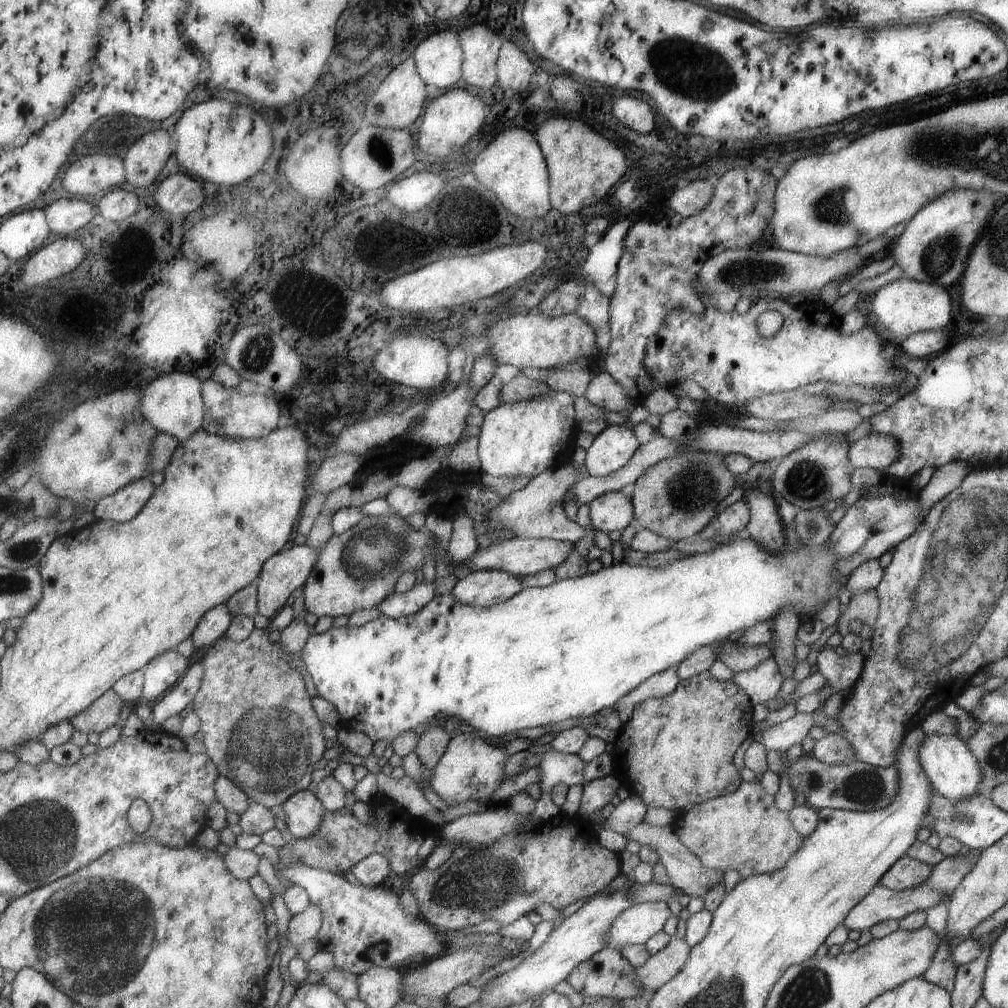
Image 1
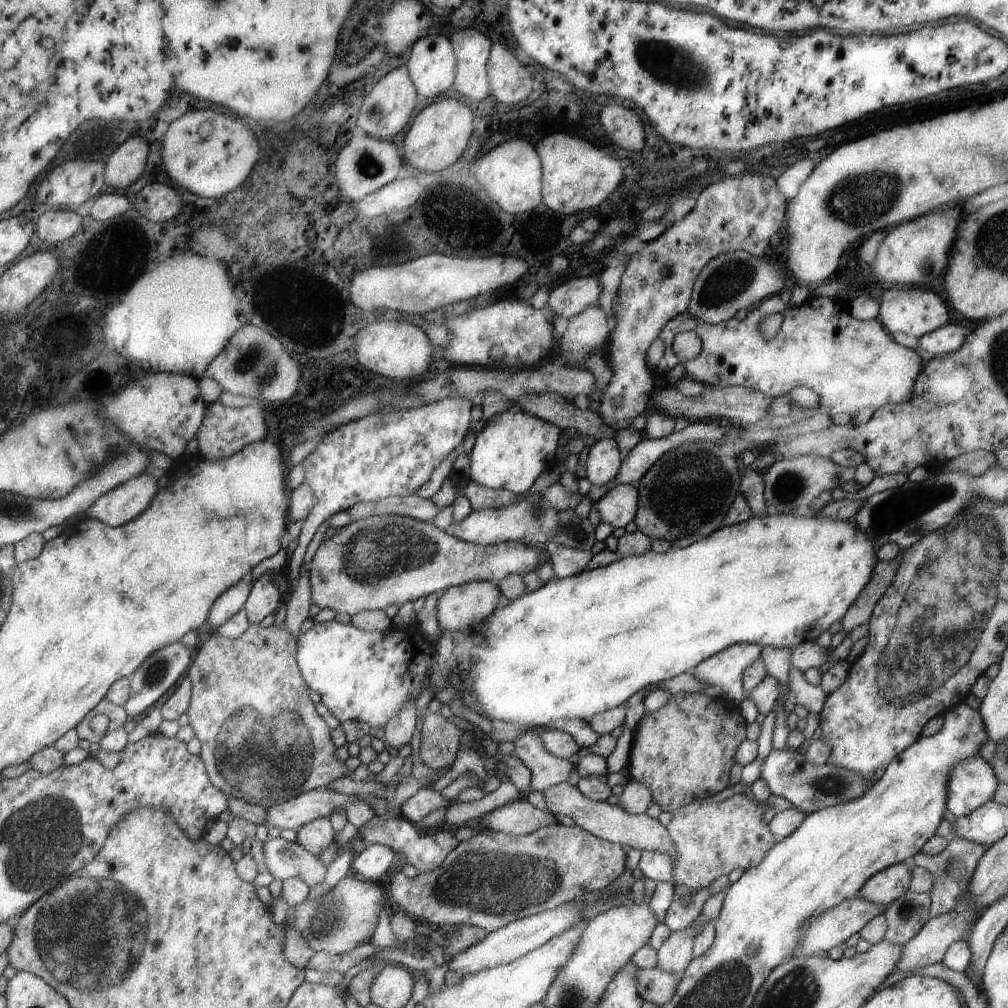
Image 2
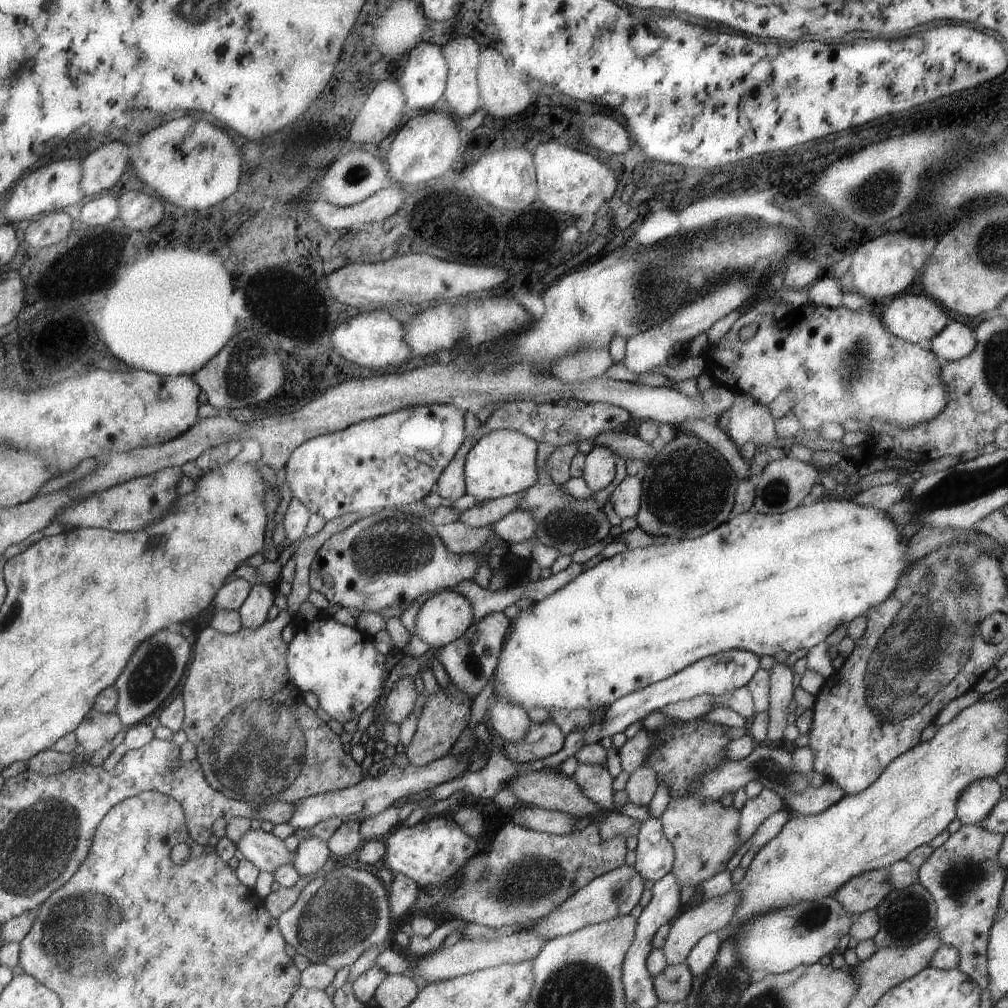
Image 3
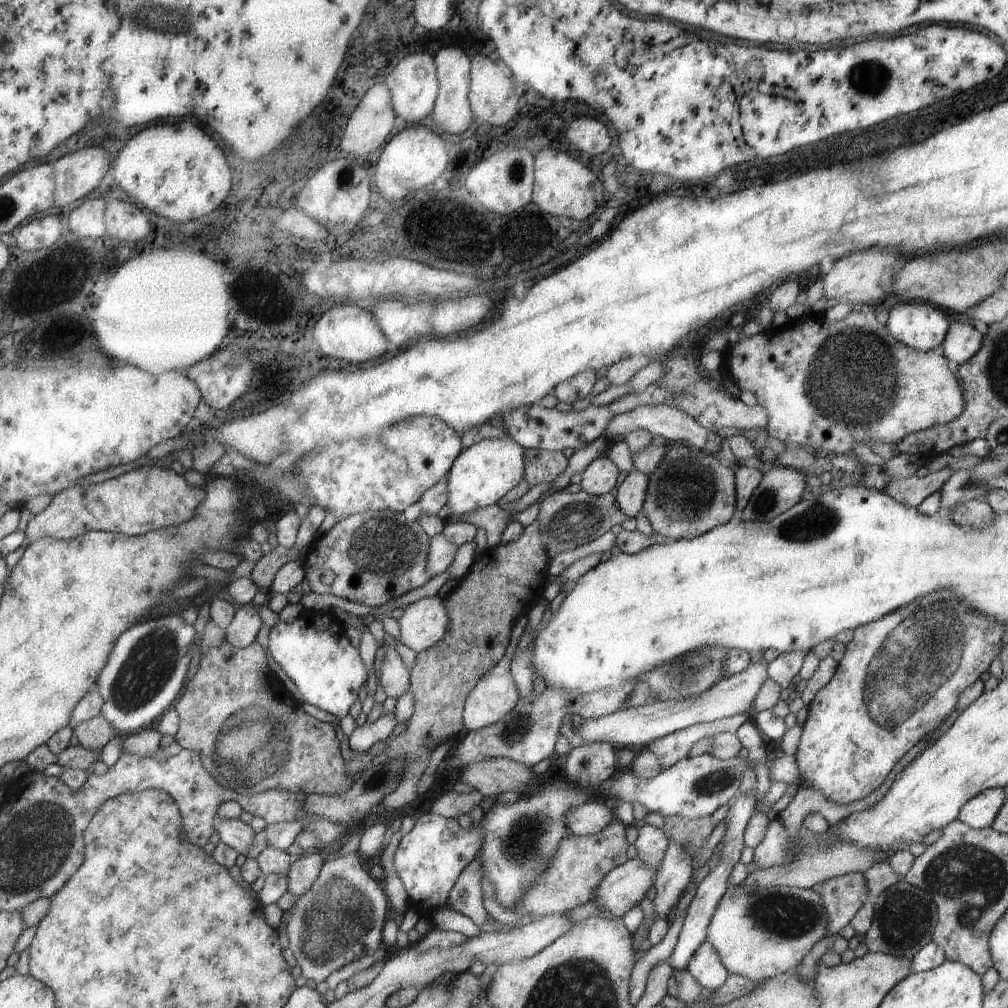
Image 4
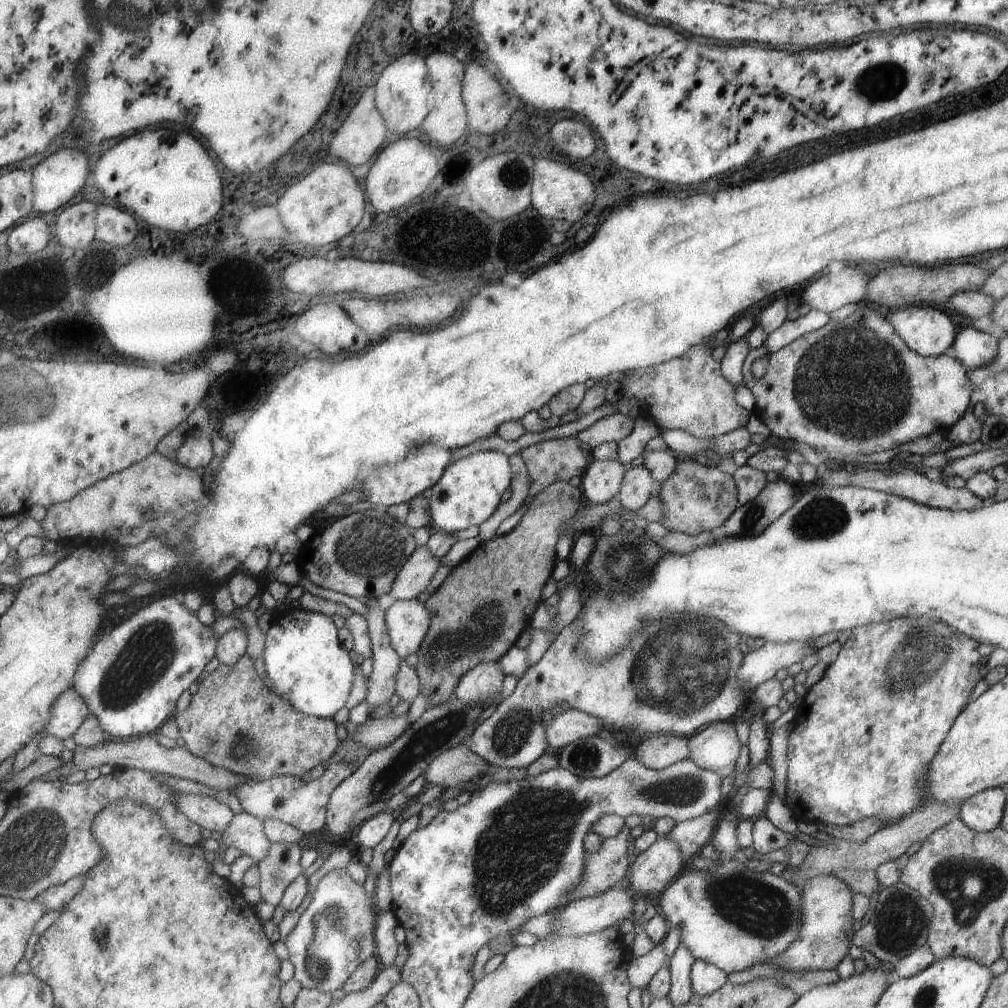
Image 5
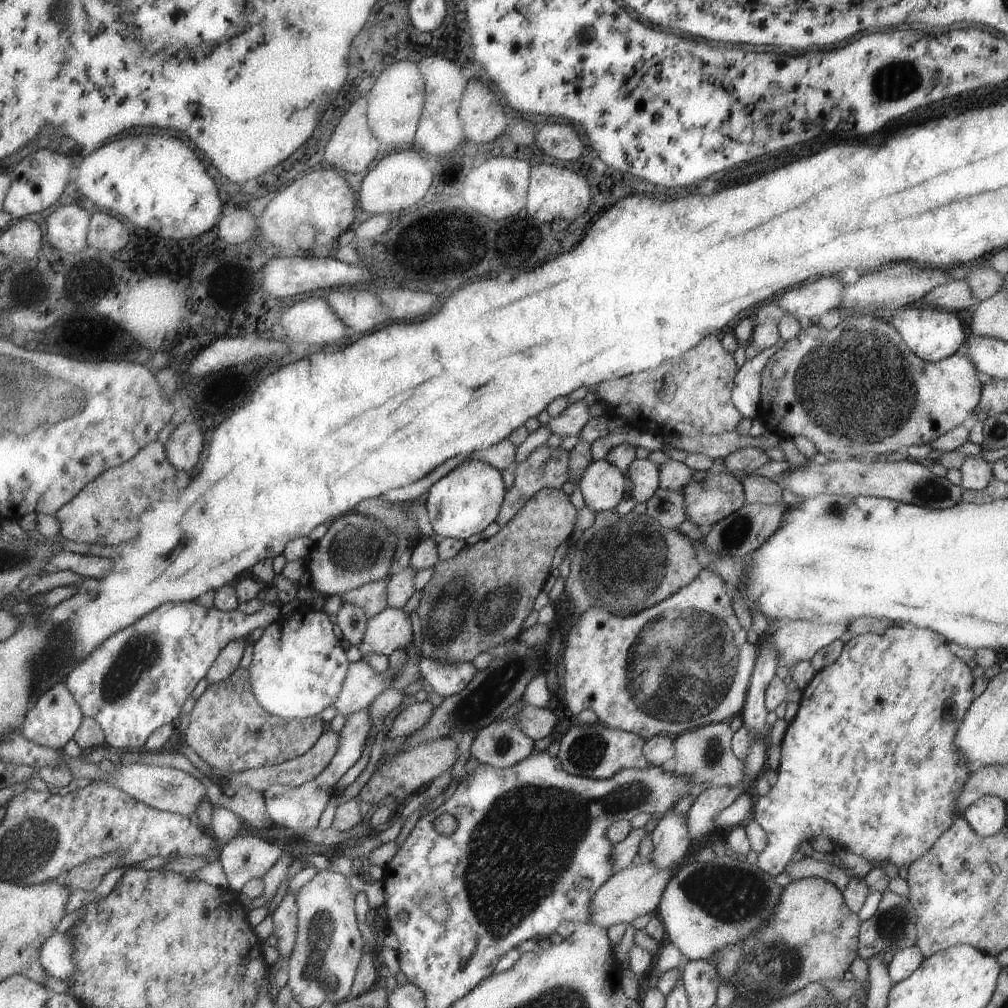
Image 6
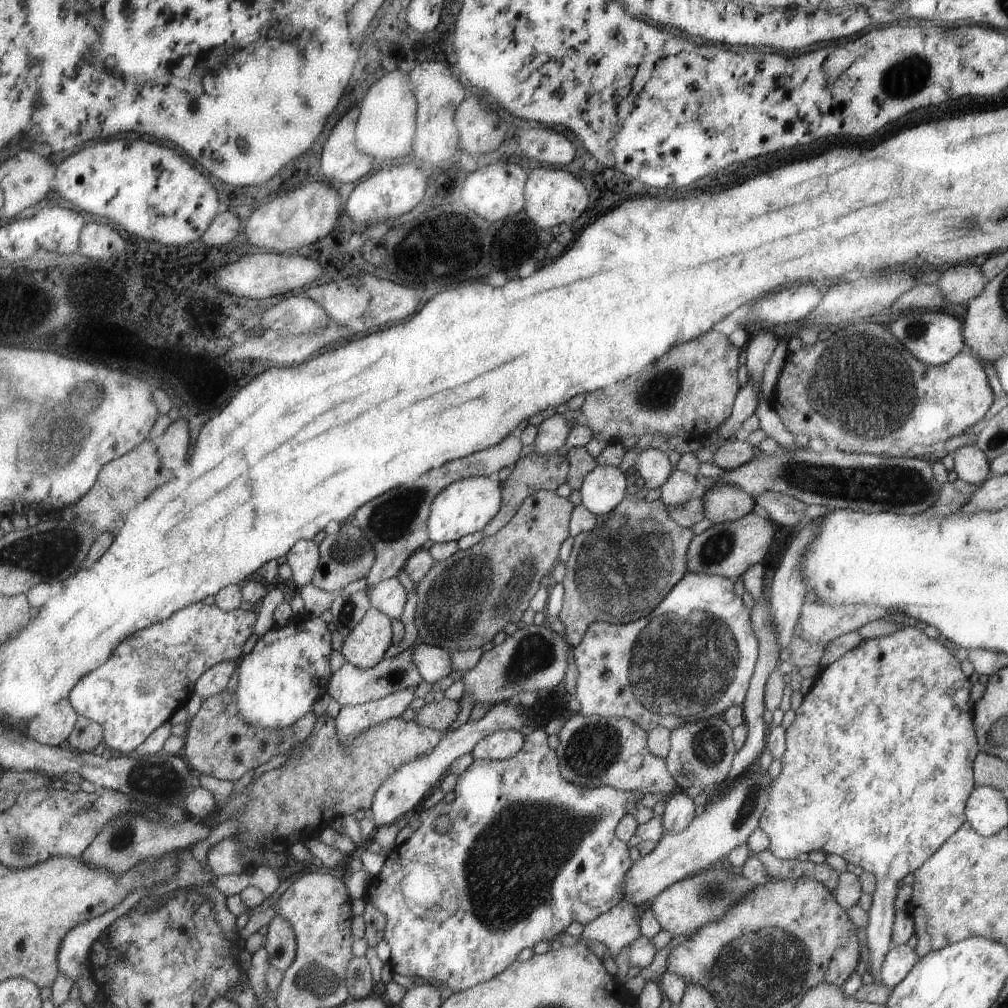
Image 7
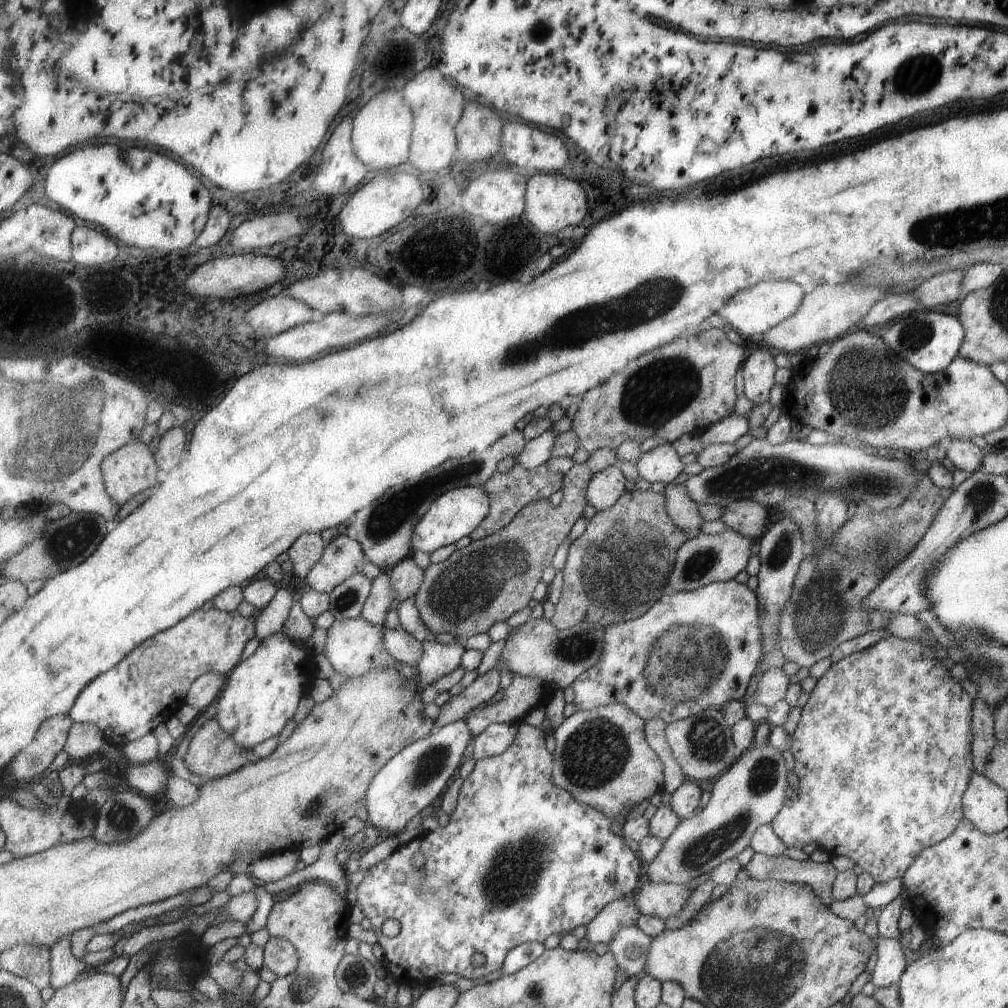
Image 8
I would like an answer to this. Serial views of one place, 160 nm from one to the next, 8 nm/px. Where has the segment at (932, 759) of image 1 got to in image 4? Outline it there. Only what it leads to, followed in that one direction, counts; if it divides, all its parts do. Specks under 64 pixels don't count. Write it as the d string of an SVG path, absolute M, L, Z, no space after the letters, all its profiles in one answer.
M1002 788L985 789L962 804L956 818L972 829L989 827L1006 799Z

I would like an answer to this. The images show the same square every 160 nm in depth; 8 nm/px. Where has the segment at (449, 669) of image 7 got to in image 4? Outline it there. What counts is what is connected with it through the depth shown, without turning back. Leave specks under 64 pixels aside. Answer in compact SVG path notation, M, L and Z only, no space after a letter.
M519 618L515 622L511 630L511 638L505 649L505 654L501 656L501 660L499 660L491 670L487 670L487 672L475 682L475 686L469 690L462 711L462 726L465 727L465 730L473 731L484 728L489 724L494 724L497 720L501 720L501 718L517 704L517 698L519 698L520 695L513 683L509 666L515 654L518 639L523 633L523 624L524 618Z

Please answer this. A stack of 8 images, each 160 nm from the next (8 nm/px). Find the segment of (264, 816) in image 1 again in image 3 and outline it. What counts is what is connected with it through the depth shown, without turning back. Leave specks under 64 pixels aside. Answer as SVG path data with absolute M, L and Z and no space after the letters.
M447 754L443 758L434 760L422 767L409 764L405 768L399 768L396 765L390 764L387 771L383 772L383 774L370 773L369 776L362 778L353 786L338 791L311 795L295 801L292 804L292 813L287 823L295 831L302 831L303 829L310 829L318 822L333 817L343 818L343 816L353 816L353 818L359 820L366 819L367 817L383 812L392 802L403 796L421 792L421 790L425 790L426 788L431 789L438 784L459 777L461 773L465 772L465 767L469 766L468 760L471 754L460 757L459 759Z

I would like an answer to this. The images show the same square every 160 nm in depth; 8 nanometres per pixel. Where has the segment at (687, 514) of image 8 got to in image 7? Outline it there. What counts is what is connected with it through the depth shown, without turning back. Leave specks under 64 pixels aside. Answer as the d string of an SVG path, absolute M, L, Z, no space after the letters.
M671 470L667 480L661 484L660 500L665 506L681 506L683 502L693 499L700 492L698 482L695 477L687 472Z

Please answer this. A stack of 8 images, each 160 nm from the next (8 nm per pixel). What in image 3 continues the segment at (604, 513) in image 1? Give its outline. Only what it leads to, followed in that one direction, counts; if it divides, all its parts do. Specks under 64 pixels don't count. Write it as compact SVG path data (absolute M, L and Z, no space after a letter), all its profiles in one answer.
M640 475L626 476L611 492L608 502L619 518L627 518L637 514L640 505Z

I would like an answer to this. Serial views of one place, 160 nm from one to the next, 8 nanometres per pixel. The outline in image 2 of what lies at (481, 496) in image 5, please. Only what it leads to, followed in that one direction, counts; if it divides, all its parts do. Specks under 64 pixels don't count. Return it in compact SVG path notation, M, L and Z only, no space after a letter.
M514 406L494 414L474 436L469 455L469 478L490 489L506 488L516 495L529 490L535 479L557 458L556 448L562 430L538 416Z

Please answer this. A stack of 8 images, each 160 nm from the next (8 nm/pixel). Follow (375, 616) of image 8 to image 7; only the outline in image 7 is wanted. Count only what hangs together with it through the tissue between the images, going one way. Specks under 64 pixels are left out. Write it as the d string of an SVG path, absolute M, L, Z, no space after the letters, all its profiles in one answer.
M396 576L381 580L377 586L373 586L373 590L367 596L370 607L375 608L379 614L385 614L389 619L400 618L406 594Z

